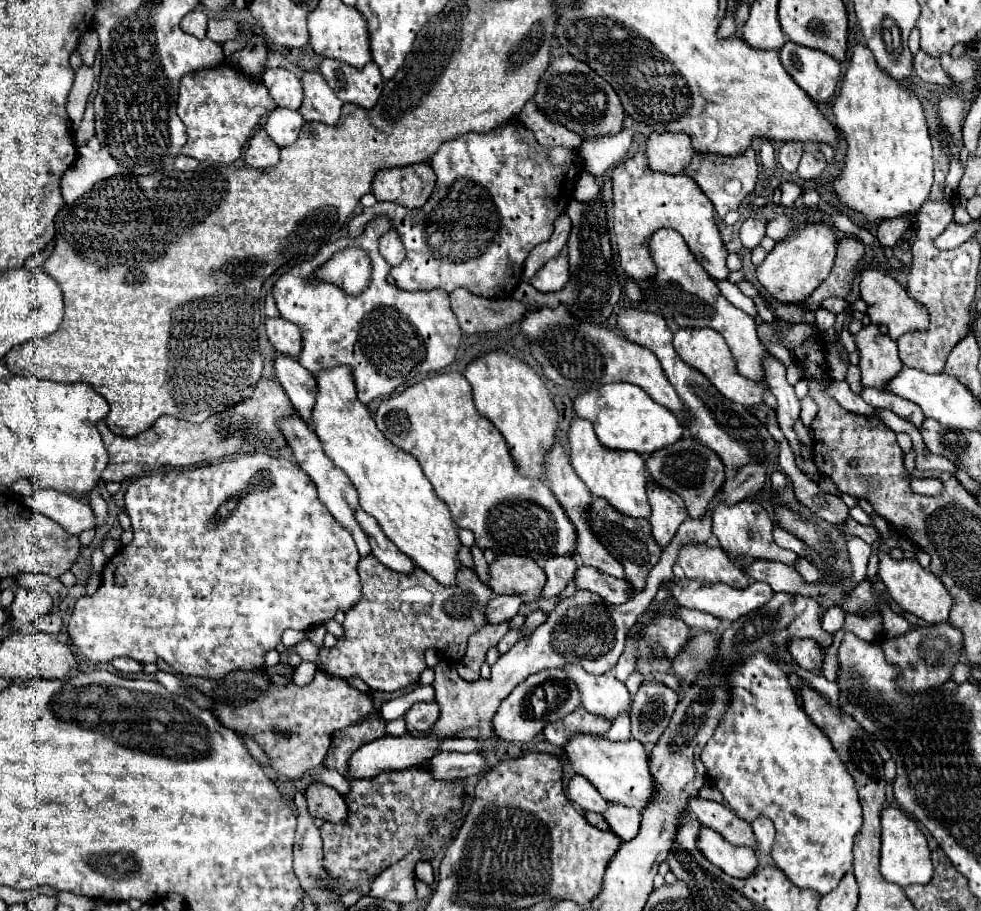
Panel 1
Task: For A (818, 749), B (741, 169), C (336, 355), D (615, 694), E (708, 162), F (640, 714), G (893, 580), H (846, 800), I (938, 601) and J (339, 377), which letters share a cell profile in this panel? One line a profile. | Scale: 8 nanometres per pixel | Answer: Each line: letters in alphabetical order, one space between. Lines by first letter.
A H
B E
C
D
F
G I
J

